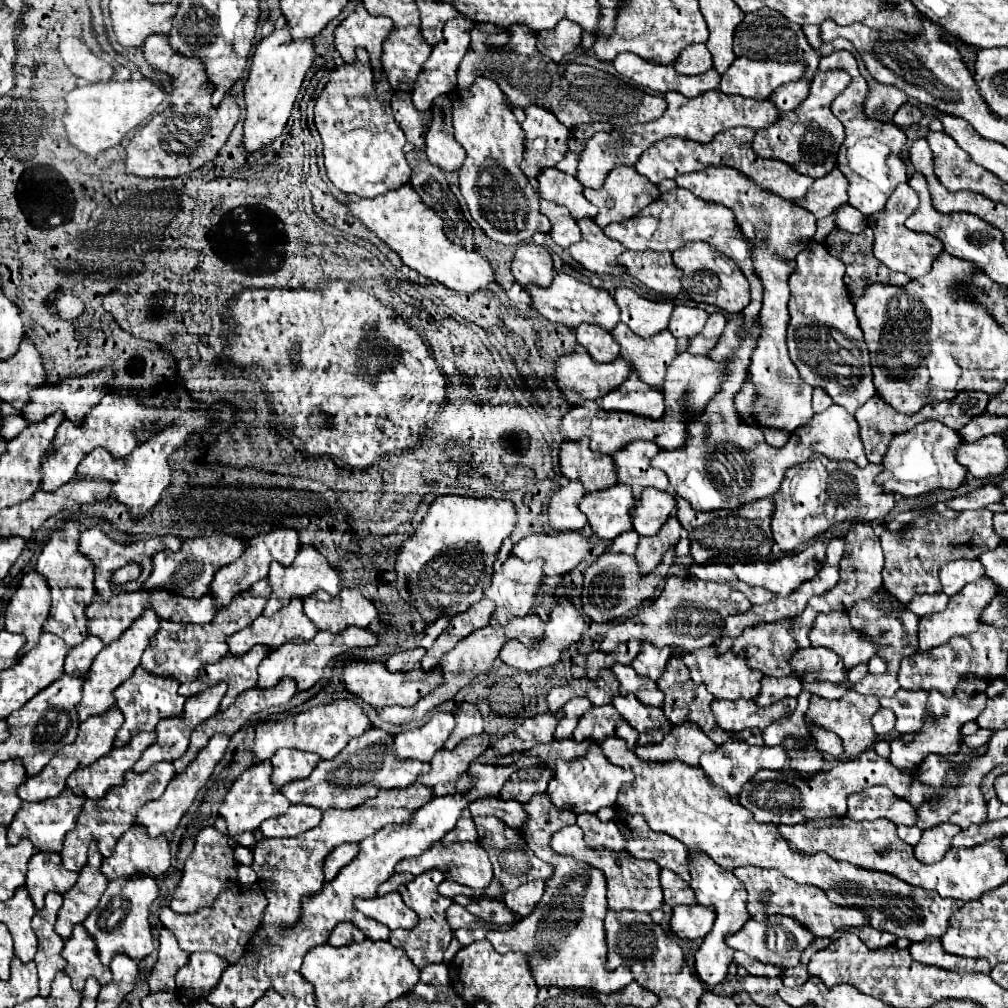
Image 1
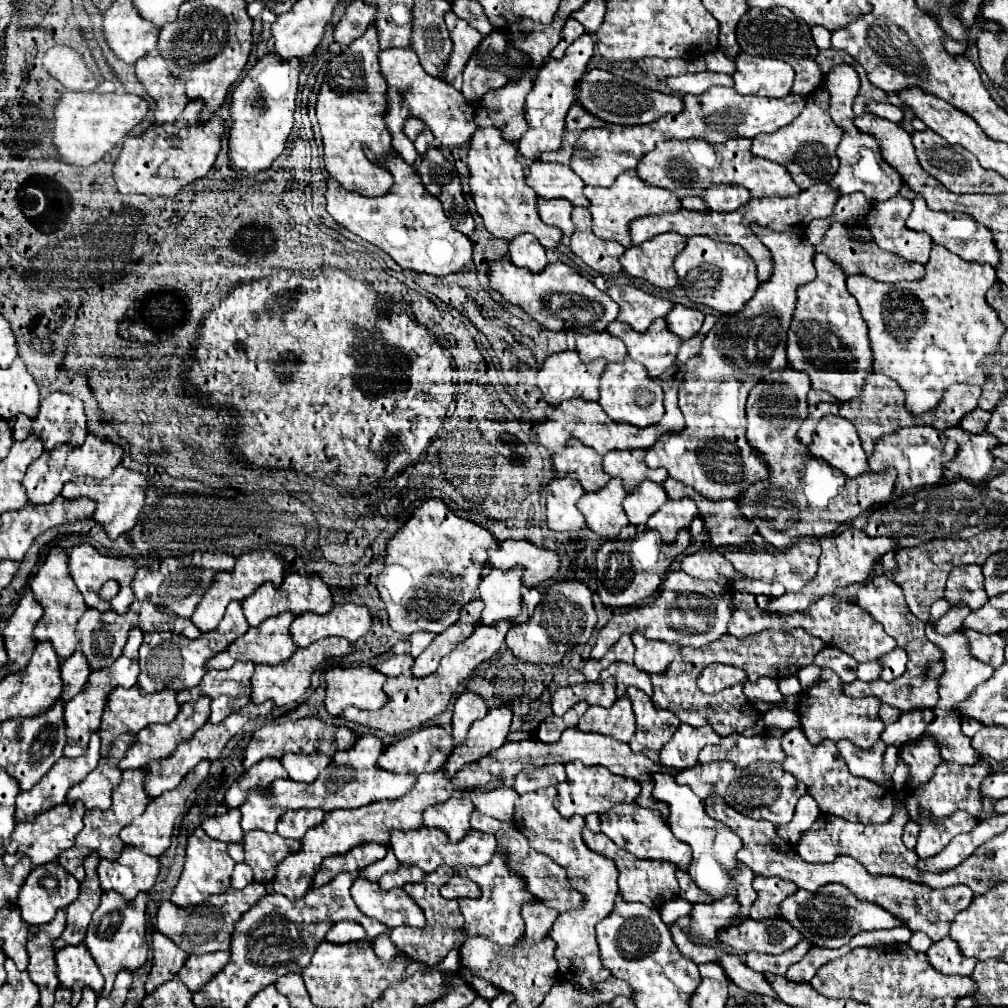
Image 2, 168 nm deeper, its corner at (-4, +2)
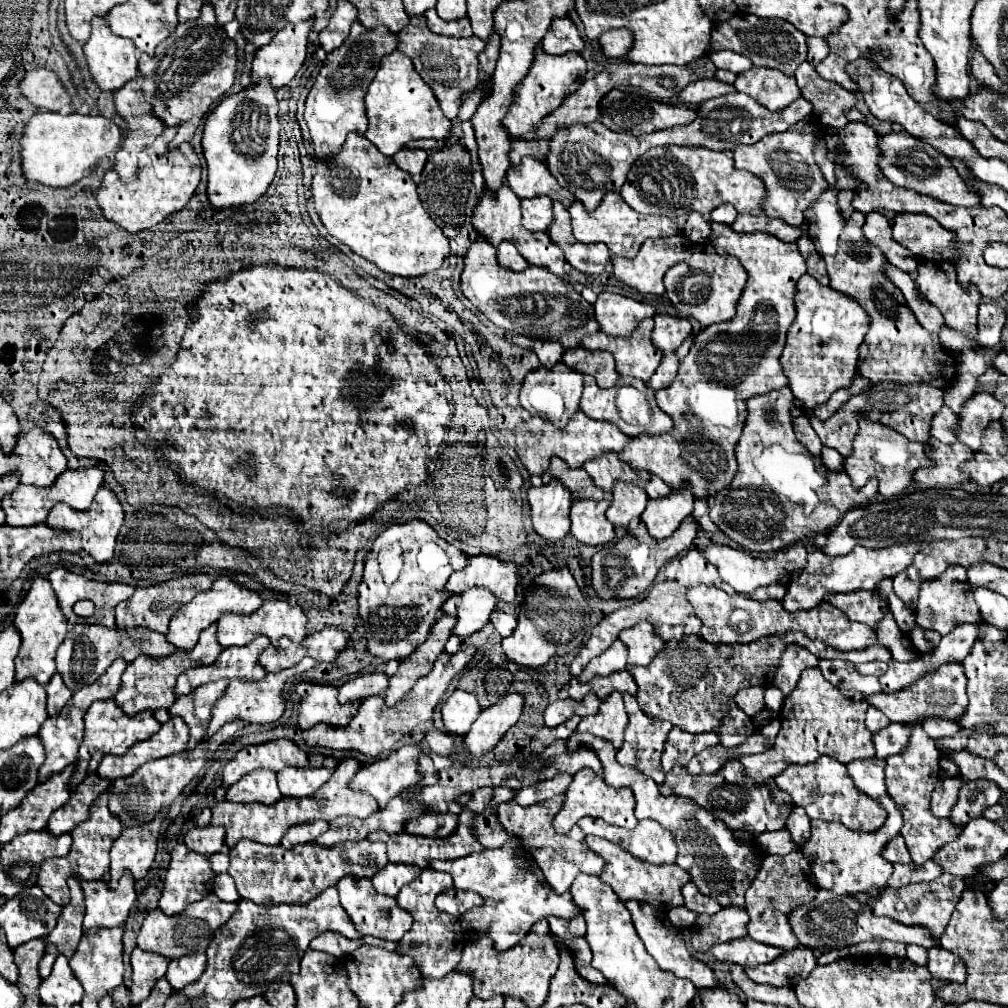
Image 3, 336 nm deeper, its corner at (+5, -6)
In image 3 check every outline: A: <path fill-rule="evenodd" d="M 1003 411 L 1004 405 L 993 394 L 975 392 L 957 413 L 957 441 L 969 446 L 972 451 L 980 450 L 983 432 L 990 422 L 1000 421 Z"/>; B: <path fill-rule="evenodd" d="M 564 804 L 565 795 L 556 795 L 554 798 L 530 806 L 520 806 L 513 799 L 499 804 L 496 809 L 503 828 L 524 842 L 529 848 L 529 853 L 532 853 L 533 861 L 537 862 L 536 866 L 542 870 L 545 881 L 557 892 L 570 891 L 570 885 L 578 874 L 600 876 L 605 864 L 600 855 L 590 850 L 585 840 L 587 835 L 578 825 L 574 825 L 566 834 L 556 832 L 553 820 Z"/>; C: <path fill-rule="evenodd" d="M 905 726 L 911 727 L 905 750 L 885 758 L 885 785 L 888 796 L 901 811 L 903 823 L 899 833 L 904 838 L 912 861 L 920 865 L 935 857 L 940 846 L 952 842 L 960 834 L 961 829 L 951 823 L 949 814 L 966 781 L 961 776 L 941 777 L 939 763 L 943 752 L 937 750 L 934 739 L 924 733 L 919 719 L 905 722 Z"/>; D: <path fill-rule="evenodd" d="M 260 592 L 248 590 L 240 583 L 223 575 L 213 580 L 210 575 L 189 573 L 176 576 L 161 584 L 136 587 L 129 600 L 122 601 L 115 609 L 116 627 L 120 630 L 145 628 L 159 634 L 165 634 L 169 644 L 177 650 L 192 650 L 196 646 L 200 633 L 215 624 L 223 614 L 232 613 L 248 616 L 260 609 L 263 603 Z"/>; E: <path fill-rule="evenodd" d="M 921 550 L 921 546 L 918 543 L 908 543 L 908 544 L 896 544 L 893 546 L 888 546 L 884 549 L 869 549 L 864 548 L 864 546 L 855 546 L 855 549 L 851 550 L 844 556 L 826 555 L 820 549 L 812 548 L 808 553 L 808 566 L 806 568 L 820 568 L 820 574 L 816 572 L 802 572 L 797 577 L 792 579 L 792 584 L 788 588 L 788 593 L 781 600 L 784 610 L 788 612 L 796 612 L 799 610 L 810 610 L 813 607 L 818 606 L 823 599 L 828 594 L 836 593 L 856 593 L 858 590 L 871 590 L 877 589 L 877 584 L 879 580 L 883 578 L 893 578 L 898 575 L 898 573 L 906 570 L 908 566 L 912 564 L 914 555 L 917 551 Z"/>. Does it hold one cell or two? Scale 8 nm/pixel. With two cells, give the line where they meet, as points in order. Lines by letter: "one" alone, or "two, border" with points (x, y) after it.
A: one
B: one
C: two, border (941, 777), (931, 793), (928, 808), (936, 816), (948, 818)
D: two, border (213, 580), (207, 589), (200, 591), (190, 601), (184, 603), (170, 617), (165, 634)
E: one

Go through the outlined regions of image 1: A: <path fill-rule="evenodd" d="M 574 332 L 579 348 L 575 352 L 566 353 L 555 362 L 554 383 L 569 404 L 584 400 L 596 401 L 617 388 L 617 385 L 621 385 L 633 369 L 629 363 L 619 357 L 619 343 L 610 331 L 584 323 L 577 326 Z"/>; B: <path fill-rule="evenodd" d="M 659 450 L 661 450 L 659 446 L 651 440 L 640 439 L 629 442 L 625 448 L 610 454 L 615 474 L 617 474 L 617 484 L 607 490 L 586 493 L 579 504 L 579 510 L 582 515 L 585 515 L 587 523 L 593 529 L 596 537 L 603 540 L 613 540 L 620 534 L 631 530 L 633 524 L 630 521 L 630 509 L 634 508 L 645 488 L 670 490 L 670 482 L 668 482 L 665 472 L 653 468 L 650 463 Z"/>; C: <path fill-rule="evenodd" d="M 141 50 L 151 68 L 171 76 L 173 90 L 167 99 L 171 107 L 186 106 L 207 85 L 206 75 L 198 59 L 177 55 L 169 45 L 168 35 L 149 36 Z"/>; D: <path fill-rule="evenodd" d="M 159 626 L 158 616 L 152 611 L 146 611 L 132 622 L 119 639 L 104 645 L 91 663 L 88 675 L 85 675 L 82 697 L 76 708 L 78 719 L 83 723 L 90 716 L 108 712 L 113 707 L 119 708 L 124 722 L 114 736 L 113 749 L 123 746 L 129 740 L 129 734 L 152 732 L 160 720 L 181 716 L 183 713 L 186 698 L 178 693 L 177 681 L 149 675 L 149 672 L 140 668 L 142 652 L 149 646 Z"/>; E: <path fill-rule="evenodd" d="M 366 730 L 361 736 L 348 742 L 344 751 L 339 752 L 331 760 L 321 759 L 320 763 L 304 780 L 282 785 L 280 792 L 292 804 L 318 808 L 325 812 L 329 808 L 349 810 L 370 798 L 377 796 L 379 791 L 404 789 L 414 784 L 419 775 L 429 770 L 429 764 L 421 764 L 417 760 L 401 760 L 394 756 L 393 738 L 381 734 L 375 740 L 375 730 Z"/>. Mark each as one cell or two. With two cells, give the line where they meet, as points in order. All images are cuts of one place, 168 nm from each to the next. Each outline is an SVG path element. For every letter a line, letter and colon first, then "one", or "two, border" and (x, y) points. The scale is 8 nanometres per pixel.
A: two, border (579, 348), (581, 347), (594, 361), (598, 362), (608, 362), (618, 357)
B: two, border (617, 483), (626, 483), (636, 500)
C: one
D: two, border (139, 667), (112, 692), (114, 706)
E: one

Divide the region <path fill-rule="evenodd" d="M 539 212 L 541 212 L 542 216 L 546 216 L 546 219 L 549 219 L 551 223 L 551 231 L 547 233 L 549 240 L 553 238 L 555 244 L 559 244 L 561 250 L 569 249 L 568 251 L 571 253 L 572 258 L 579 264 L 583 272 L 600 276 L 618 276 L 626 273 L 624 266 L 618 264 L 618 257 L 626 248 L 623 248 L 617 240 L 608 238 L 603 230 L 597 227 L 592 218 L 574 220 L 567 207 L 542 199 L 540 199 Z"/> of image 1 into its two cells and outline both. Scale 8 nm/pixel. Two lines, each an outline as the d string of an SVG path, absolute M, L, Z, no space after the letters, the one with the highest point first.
M540 199L539 212L551 223L551 231L547 233L549 240L553 238L561 250L568 249L571 244L581 240L580 228L567 207Z
M592 218L576 221L582 237L576 244L571 244L568 251L583 272L600 276L624 275L626 269L618 264L618 257L626 248L608 238Z

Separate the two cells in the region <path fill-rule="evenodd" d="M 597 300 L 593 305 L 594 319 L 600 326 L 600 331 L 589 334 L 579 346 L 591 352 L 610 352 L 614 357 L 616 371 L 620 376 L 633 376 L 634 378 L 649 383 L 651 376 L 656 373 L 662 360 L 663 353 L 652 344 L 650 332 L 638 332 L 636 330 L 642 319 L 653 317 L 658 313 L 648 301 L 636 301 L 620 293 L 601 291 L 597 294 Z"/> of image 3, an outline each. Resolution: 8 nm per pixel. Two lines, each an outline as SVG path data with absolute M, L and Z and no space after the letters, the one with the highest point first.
M601 291L597 298L593 305L594 319L600 331L610 337L631 336L642 319L658 313L648 301L636 301L620 293Z
M598 331L585 337L580 345L591 352L610 352L614 357L616 371L620 376L633 376L649 383L656 373L663 353L652 344L650 332L638 332L627 337L610 337Z

